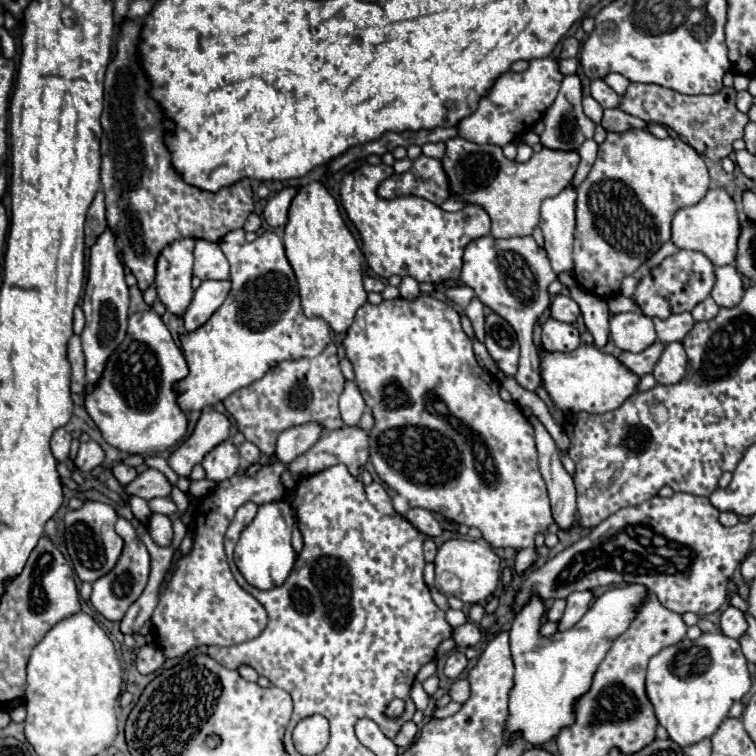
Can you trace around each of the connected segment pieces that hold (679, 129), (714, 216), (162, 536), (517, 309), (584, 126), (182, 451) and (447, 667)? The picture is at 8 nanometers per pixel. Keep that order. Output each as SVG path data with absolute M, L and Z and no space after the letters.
M630 84L622 96L620 110L636 118L646 120L648 124L662 124L674 130L684 142L688 142L698 154L706 154L710 160L722 160L732 152L732 142L742 138L748 116L736 108L736 90L722 88L710 96L686 96L658 84Z
M724 188L708 190L708 194L698 204L678 210L672 220L672 242L678 248L704 252L714 266L734 264L734 256L738 250L738 236L740 236L740 220L736 204Z
M152 514L148 520L148 532L158 546L168 546L172 542L172 522L164 514Z
M482 236L472 240L464 252L464 266L458 280L448 280L438 284L438 290L448 290L454 286L470 286L476 296L496 314L500 314L518 334L520 342L520 366L516 380L526 390L536 390L542 382L540 378L540 360L532 342L534 322L540 320L544 310L550 306L548 284L556 280L556 272L550 268L546 252L534 242L532 236L524 238L506 238L498 240L492 236Z
M576 74L566 76L562 80L560 92L558 92L554 104L544 114L544 124L546 124L546 128L540 136L542 146L554 148L554 150L578 150L584 140L594 136L594 122L582 112L582 86L580 86L580 78Z
M214 408L202 410L202 416L190 434L168 458L168 464L178 476L190 476L190 470L202 462L202 458L220 442L230 436L230 420Z
M454 650L454 652L448 656L446 664L444 664L444 674L446 674L448 678L460 678L460 676L466 672L466 666L468 666L468 660L466 660L464 652L462 652L462 650Z

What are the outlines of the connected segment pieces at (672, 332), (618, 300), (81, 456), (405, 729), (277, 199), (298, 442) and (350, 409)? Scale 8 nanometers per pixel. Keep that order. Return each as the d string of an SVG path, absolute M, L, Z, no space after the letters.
M690 312L674 314L674 316L668 316L666 320L658 320L658 318L652 318L652 320L654 320L654 326L656 326L658 340L664 342L664 344L680 342L690 332L690 328L694 326L694 318L692 318Z
M614 296L608 300L608 306L610 306L610 312L612 314L620 314L620 312L636 312L638 310L638 304L634 304L634 298L628 298L628 296Z
M88 440L88 442L82 442L80 444L80 450L74 458L74 466L82 472L90 472L94 468L98 468L104 460L104 450L94 442L94 440Z
M412 720L406 722L406 724L400 728L398 736L394 738L394 744L396 744L398 748L406 748L406 746L410 746L412 740L414 740L414 736L416 736L416 732L418 732L418 726L416 726Z
M284 188L280 194L276 194L272 200L268 200L268 204L266 204L266 208L264 208L264 220L266 220L272 228L286 224L288 206L290 206L294 194L296 194L296 188Z
M300 424L284 430L276 442L278 460L290 464L294 458L312 448L320 436L322 436L322 424Z
M346 380L344 390L340 394L340 416L342 416L344 424L346 426L356 426L356 422L360 420L364 408L366 408L366 404L364 404L362 394L358 392L356 382Z

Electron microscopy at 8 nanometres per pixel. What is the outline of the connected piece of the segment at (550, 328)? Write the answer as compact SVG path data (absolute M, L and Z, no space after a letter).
M548 318L542 324L542 346L546 352L572 352L580 346L578 330L572 324Z

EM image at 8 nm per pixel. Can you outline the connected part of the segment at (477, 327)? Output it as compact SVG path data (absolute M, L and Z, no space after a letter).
M472 298L470 306L466 308L466 316L474 326L474 334L478 340L484 340L484 304L478 298Z

